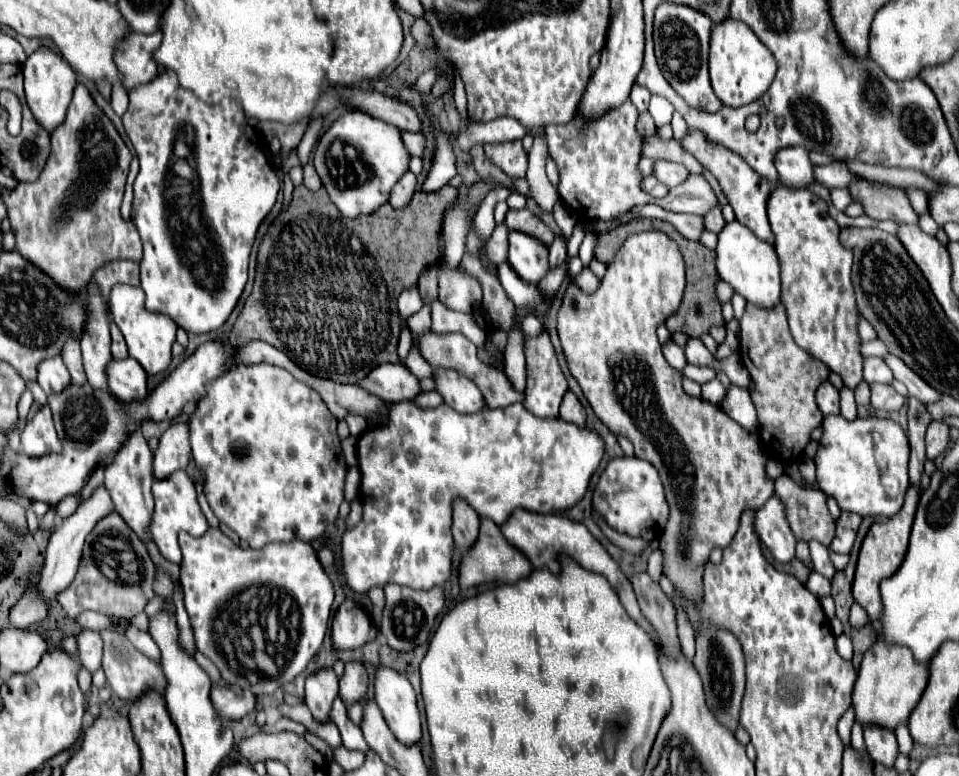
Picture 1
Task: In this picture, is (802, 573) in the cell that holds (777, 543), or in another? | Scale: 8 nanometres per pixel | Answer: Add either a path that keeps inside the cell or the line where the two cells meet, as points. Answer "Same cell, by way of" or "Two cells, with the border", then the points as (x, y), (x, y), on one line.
Two cells, with the border (760, 542), (768, 547), (768, 550), (770, 550), (772, 556), (778, 562), (790, 563), (792, 558), (795, 557)

